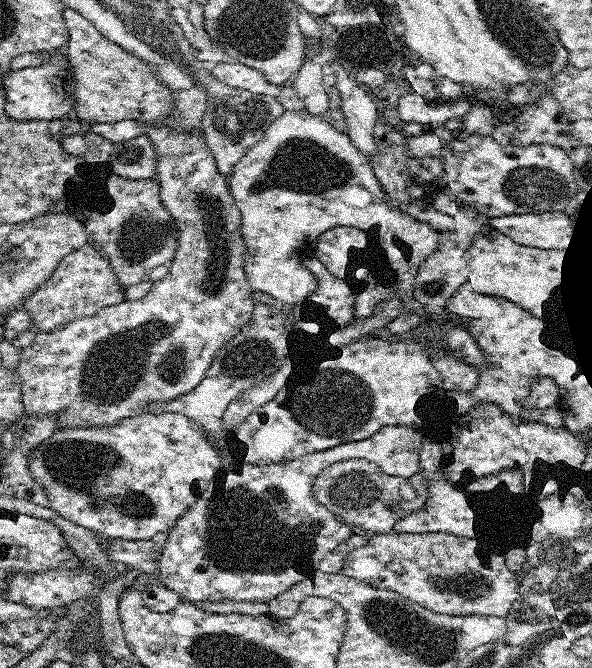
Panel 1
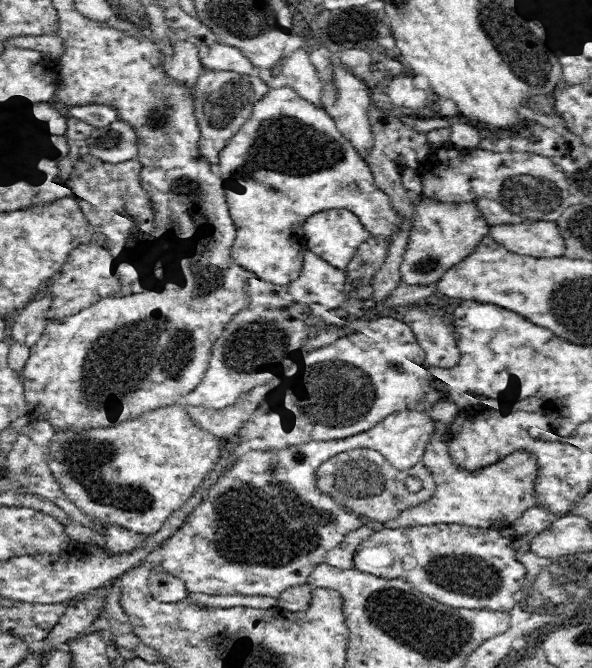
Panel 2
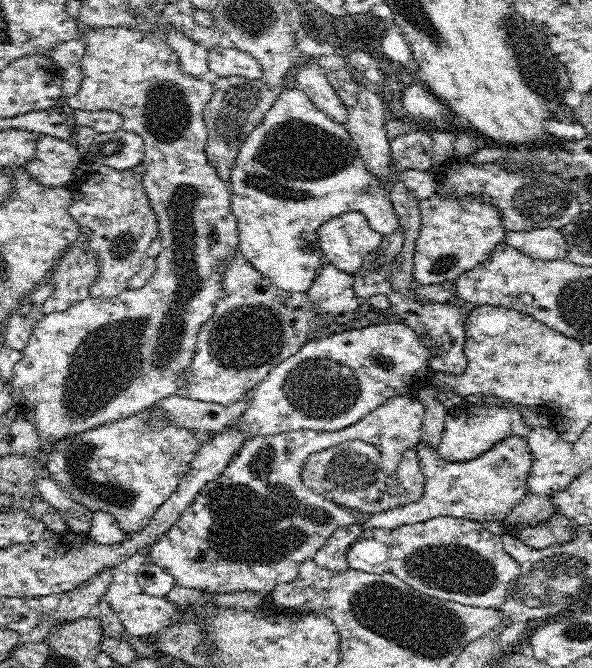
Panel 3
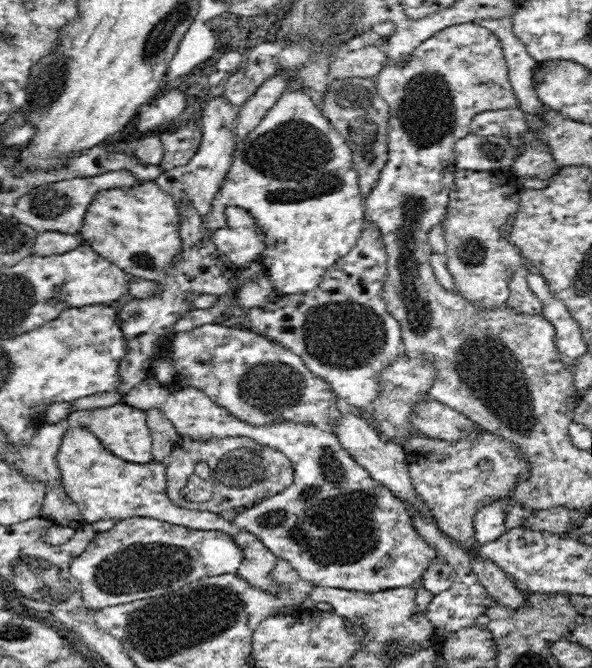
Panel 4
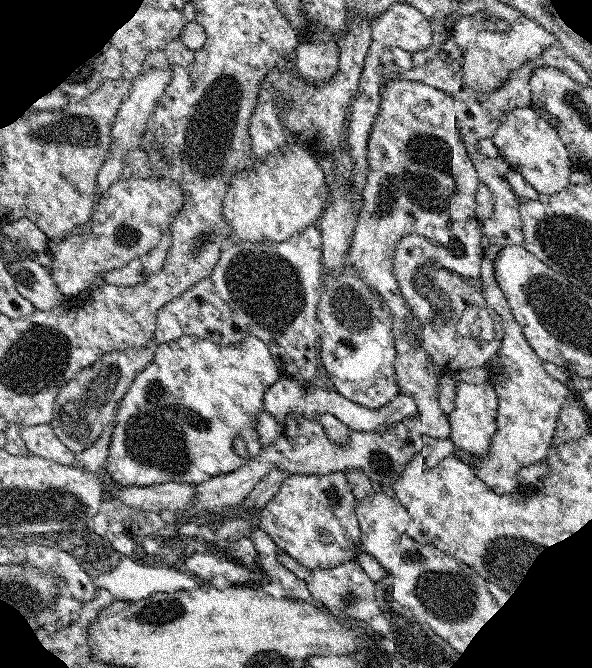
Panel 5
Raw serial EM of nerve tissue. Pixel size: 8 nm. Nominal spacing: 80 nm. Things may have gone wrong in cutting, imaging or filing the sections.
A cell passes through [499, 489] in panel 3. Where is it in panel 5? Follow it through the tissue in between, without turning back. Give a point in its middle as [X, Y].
[530, 400]

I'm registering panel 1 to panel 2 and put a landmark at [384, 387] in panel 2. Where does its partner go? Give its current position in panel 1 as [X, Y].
[378, 395]

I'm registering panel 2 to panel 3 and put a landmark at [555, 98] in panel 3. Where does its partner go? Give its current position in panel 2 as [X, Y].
[545, 93]

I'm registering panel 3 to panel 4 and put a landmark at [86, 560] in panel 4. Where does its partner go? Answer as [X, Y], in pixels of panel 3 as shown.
[505, 560]

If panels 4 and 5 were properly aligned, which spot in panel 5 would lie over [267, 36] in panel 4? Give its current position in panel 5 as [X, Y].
[81, 531]

